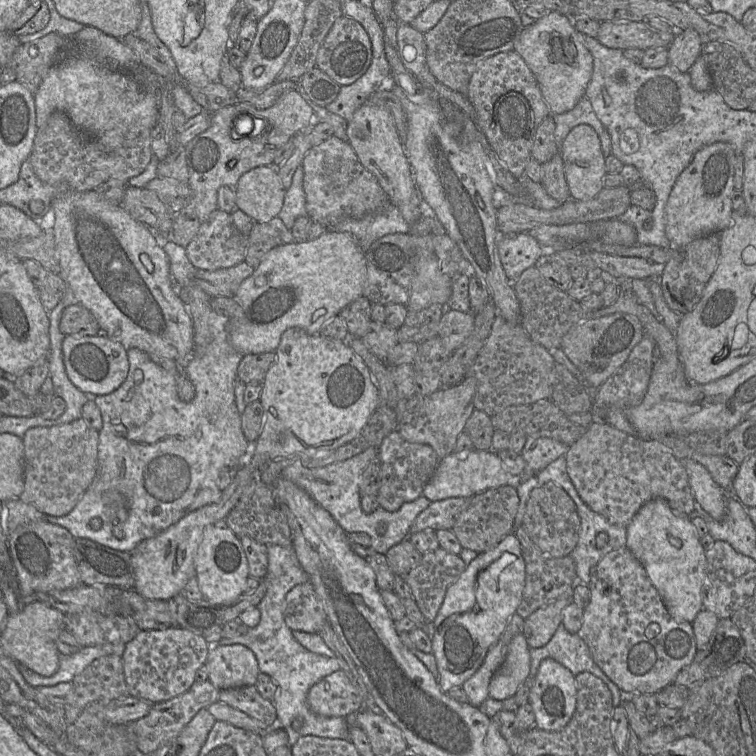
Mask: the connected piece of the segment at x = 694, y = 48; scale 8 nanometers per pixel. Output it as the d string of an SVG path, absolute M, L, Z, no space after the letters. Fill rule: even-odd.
M691 28L675 31L675 37L668 47L668 64L686 73L701 55L702 42L699 34Z

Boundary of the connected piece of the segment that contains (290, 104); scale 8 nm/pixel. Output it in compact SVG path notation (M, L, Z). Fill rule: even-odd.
M298 90L284 93L273 106L266 109L257 109L250 103L239 102L213 112L210 127L194 137L186 146L188 184L192 190L189 205L195 208L200 222L206 221L209 215L218 209L218 189L221 186L235 188L239 178L247 171L258 166L274 164L277 150L299 131L309 130L313 121L313 108ZM242 114L264 119L267 127L256 137L238 137L234 125L236 127L235 121Z

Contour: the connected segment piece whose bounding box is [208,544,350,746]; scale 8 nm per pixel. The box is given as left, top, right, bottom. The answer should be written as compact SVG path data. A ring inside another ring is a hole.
M267 544L268 553L268 569L265 577L266 594L257 605L260 611L260 622L257 626L250 628L244 635L237 635L232 638L221 638L218 642L208 644L208 652L211 647L217 645L232 645L242 644L248 647L255 655L258 668L261 673L267 674L276 684L276 694L272 701L277 714L277 726L285 730L288 735L289 744L293 746L300 737L313 735L321 738L329 739L343 739L350 740L349 738L349 726L345 718L342 717L326 717L313 713L307 705L307 693L309 689L325 676L341 669L339 660L334 657L326 657L317 653L313 653L304 648L292 635L292 631L289 629L284 620L285 598L286 594L296 585L305 583L309 580L308 574L301 567L294 548L283 547L276 544ZM296 717L300 717L303 720L302 726L299 730L292 728L292 722Z

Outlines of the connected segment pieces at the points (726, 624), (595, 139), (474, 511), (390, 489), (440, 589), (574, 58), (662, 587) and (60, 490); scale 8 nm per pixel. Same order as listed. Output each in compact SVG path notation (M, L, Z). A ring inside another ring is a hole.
M730 618L719 619L707 645L677 674L673 684L689 687L721 675L746 656L741 634Z
M586 124L574 127L560 145L565 179L573 200L589 200L594 198L603 188L605 157L602 153L598 135Z
M515 483L488 489L473 495L468 506L457 517L452 532L462 548L483 553L497 546L508 534L513 533L514 519L519 504Z
M397 429L383 439L378 457L381 462L378 504L389 512L399 510L404 503L412 502L423 494L424 486L433 476L440 460L431 446L408 442Z
M441 547L422 554L419 563L405 576L412 596L425 620L433 623L449 586L466 568L460 555Z
M548 12L521 31L513 48L534 75L551 115L566 113L576 106L585 96L593 72L593 57L579 39L572 20L558 12Z
M662 498L646 502L633 516L626 528L626 547L643 565L652 585L661 597L668 613L677 621L692 623L699 611L703 609L701 591L705 579L705 550L689 516L674 511Z
M79 418L63 425L30 428L21 439L24 447L24 489L19 499L45 516L67 515L95 478L99 432Z

